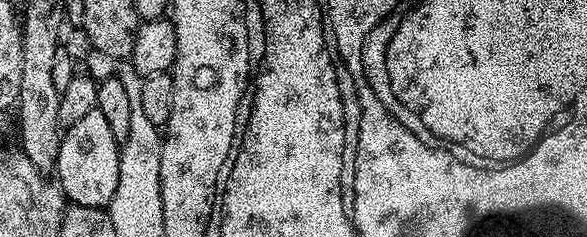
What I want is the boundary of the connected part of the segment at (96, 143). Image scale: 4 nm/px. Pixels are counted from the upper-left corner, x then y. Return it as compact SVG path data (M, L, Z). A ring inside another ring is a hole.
M98 109L85 113L81 121L62 132L53 175L59 190L74 206L110 208L113 193L117 193L120 146Z

